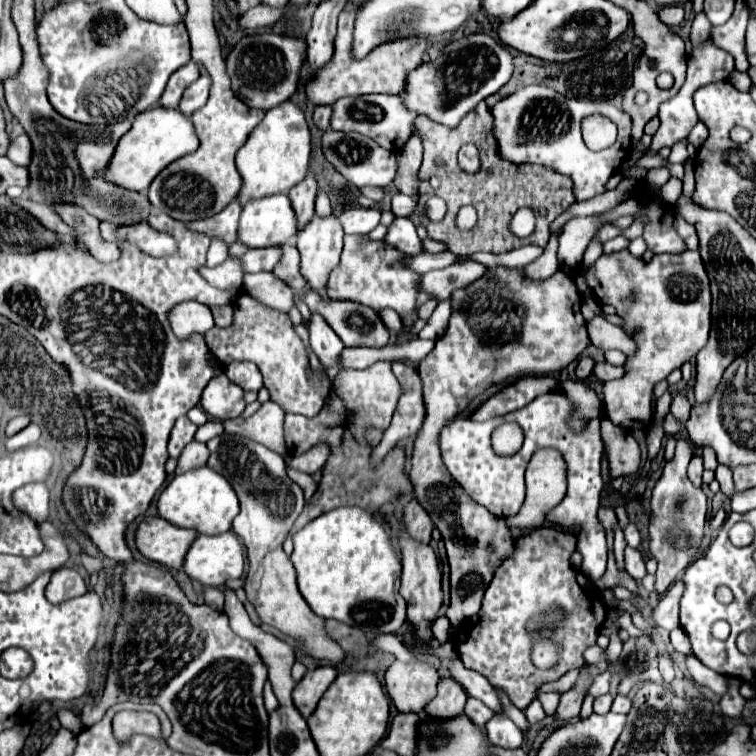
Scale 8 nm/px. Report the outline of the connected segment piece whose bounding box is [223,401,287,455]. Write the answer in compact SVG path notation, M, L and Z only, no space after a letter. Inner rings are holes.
M267 401L249 419L227 419L223 421L223 427L227 433L243 435L277 451L279 455L287 455L283 439L283 417L285 413L281 407L277 407L273 401Z

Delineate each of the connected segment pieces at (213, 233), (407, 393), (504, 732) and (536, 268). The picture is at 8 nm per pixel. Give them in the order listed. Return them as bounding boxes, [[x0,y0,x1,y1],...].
[[189,201,243,243],[373,361,425,463],[485,715,523,747],[523,237,559,279]]

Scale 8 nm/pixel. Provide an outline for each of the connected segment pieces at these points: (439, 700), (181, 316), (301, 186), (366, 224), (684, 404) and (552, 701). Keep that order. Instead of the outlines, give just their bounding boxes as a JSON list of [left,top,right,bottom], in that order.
[[425,677,467,717],[169,300,215,341],[289,171,317,227],[339,207,381,235],[671,395,691,421],[539,693,561,715]]

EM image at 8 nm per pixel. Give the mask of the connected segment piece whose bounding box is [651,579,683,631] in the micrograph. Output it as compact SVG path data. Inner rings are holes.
M677 579L675 585L671 585L665 595L659 599L659 605L651 613L651 621L657 627L663 627L667 631L673 631L680 627L680 599L683 593L683 583Z

